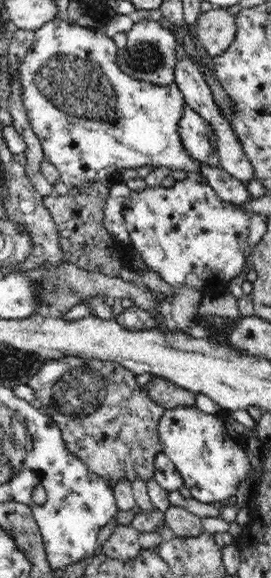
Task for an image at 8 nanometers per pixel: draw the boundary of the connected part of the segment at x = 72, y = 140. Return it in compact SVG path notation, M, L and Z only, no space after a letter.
M61 19L50 20L35 31L32 51L27 54L17 71L18 84L22 86L22 101L27 111L31 128L38 135L43 148L43 157L60 173L61 182L70 190L79 189L87 182L106 184L108 176L120 168L169 168L185 170L192 175L201 174L214 193L223 201L237 205L252 202L247 184L223 171L222 168L203 164L192 159L182 147L179 123L187 106L177 84L166 87L150 82L141 82L127 76L117 64L119 49L112 37L104 31L85 25L70 25Z

